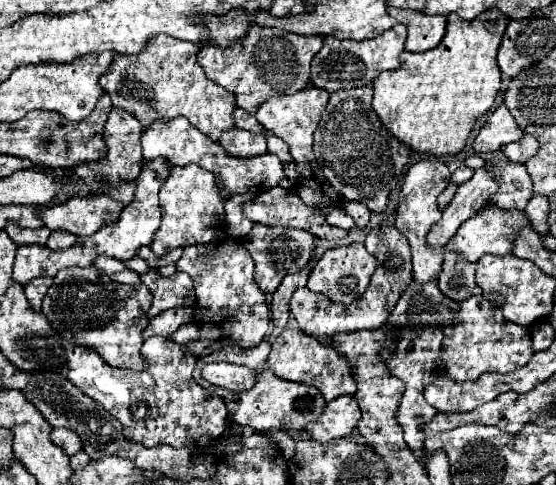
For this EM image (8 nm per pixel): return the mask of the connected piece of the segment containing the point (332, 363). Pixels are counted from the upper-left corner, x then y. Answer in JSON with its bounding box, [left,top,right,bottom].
[266,329,356,401]

